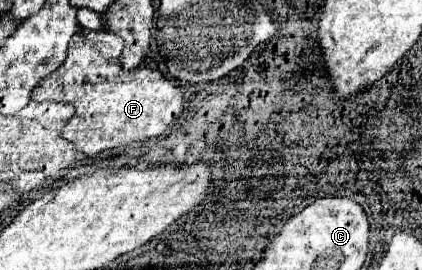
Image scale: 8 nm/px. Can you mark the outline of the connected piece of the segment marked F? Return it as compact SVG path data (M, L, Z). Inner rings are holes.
M80 28L70 40L64 64L32 90L32 100L60 100L76 108L76 114L64 126L62 136L86 156L96 156L106 148L122 148L132 142L156 138L164 134L182 112L180 90L164 78L160 70L148 66L138 70L122 68L122 48L122 38L112 32Z

